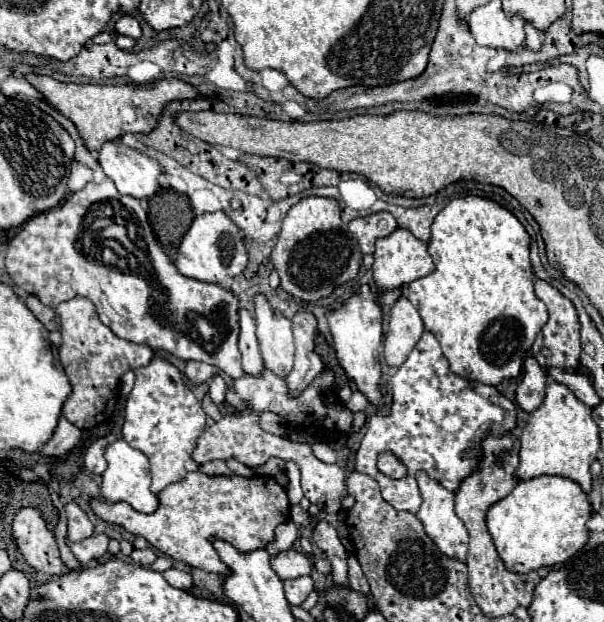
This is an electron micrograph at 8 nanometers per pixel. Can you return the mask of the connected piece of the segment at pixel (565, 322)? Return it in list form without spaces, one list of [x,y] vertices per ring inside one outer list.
[[[536,280],[534,288],[536,288],[536,296],[546,304],[550,318],[544,324],[544,328],[540,330],[540,334],[532,346],[532,356],[540,362],[540,366],[556,366],[556,368],[562,368],[566,372],[572,372],[578,366],[578,356],[582,350],[580,348],[580,324],[578,324],[576,308],[568,298],[564,298],[556,288],[552,288],[544,280]]]

